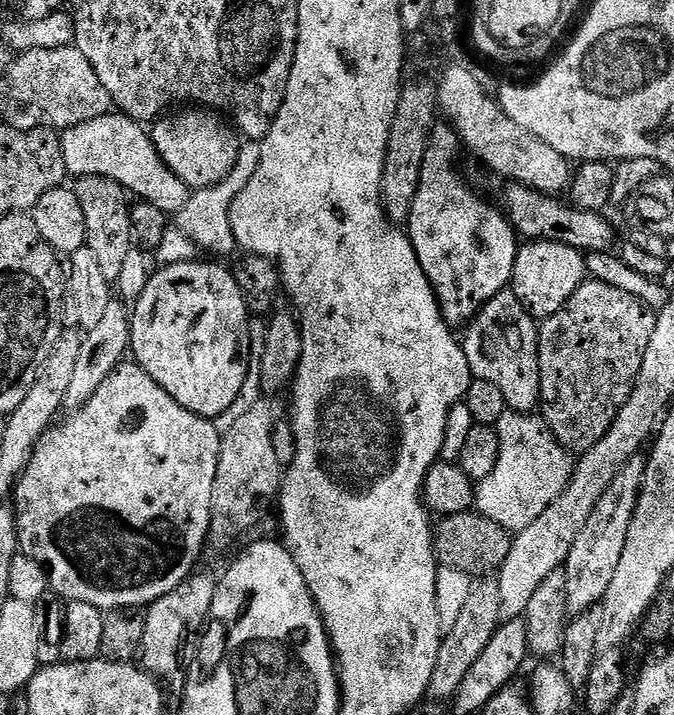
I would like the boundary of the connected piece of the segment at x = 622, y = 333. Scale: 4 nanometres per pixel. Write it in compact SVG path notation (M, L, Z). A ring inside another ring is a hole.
M593 278L585 279L574 290L564 309L543 321L538 328L540 350L540 403L544 408L542 418L556 435L556 440L572 454L583 454L591 450L610 430L617 414L631 393L639 371L643 354L654 332L657 313L645 307L641 300L622 290L614 289Z

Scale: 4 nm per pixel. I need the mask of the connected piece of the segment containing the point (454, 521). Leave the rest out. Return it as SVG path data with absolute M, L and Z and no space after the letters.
M469 510L443 517L434 530L437 563L443 568L456 569L474 580L493 577L505 564L512 549L511 535L477 511Z

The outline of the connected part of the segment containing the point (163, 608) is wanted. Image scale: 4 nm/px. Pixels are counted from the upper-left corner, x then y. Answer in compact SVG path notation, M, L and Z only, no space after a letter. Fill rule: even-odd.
M196 574L185 580L184 585L177 592L166 594L147 605L142 616L145 626L145 634L141 642L142 659L144 658L142 664L153 676L161 681L176 680L179 676L181 679L182 668L180 672L178 665L164 664L164 660L178 659L180 651L187 646L190 636L195 637L198 630L205 627L209 619L208 608L212 604L212 593L216 591L216 585L215 579L211 580L208 576Z

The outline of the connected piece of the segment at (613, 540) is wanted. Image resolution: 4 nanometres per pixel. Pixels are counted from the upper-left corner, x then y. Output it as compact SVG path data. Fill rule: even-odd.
M618 475L594 506L589 521L578 532L564 563L567 572L566 594L569 613L582 613L603 601L606 590L610 586L610 578L614 578L614 573L618 570L638 496L639 493L634 491L633 481L627 475Z

